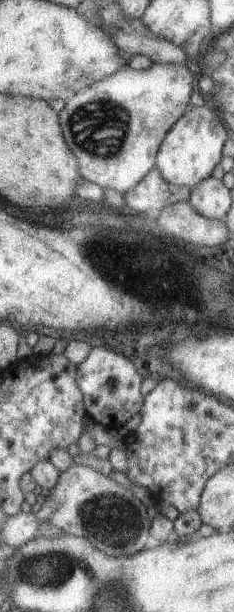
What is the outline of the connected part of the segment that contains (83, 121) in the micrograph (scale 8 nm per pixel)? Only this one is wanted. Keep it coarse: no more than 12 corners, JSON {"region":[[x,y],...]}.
{"region":[[129,65],[60,113],[80,175],[120,194],[191,107],[189,65]]}

